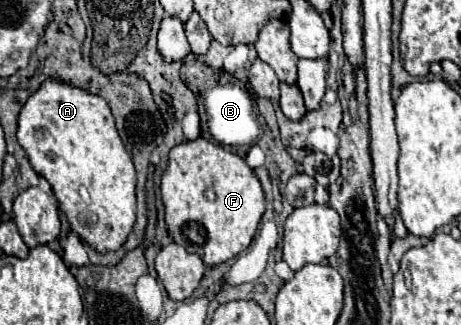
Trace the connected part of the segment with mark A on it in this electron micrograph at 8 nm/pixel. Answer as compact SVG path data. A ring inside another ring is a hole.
M51 76L21 106L17 140L27 152L33 170L45 176L51 184L59 208L65 212L71 228L79 234L79 238L99 252L121 248L135 224L135 166L117 134L115 118L107 102L89 90Z

